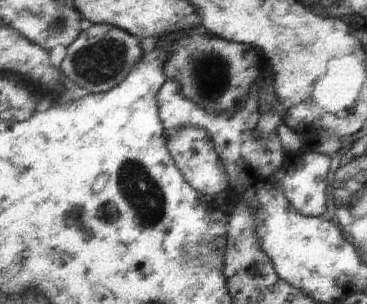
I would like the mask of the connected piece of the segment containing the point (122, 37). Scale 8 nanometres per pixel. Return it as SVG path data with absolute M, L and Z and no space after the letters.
M96 23L80 31L76 40L65 48L65 55L58 69L62 76L72 80L80 88L86 88L92 94L105 93L120 84L141 59L143 52L138 43L137 38L122 29Z

